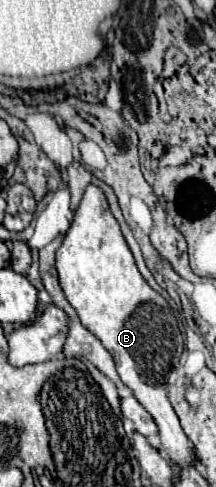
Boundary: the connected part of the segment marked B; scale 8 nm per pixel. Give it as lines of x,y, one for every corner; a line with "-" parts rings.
95,185
85,189
75,219
57,249
57,273
65,299
77,311
83,327
87,327
111,353
121,381
155,419
169,459
179,467
187,467
193,461
191,443
165,391
165,369
167,373
171,371
173,357
181,349
183,337
169,303
141,277
119,223
109,211
103,191

